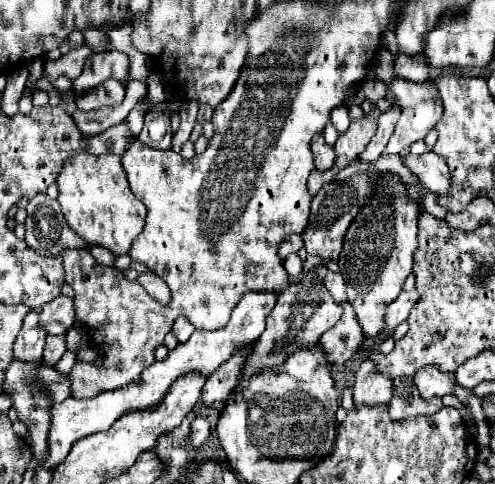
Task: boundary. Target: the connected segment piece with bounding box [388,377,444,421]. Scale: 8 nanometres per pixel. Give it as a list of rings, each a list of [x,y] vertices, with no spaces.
[[[402,377],[394,381],[394,395],[388,403],[390,417],[402,421],[406,417],[422,417],[432,415],[444,407],[442,399],[418,399],[418,391],[414,391],[414,383],[410,377]]]

